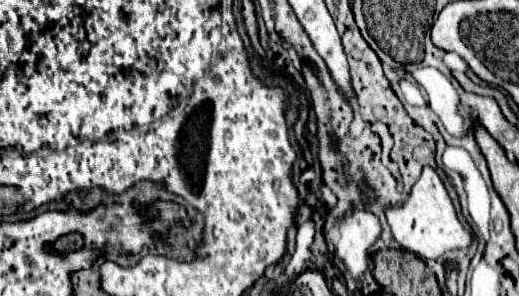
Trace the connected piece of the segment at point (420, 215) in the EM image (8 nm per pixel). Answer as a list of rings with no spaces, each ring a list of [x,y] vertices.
[[[431,167],[423,169],[421,177],[417,179],[417,185],[413,185],[409,193],[409,199],[401,205],[387,207],[385,215],[395,241],[423,259],[437,259],[447,251],[467,249],[475,237],[471,231],[467,231],[461,225],[443,181]]]

